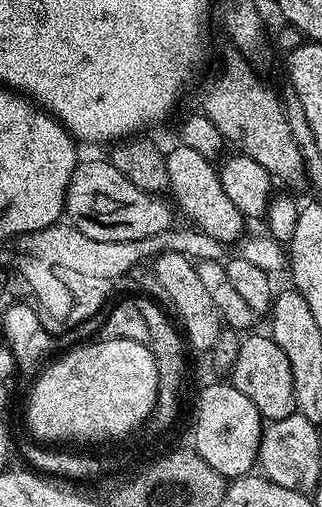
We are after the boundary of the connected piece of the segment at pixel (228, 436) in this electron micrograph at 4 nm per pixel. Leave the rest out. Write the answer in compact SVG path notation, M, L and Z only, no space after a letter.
M234 383L207 385L195 405L195 452L225 479L248 476L256 468L265 419Z

